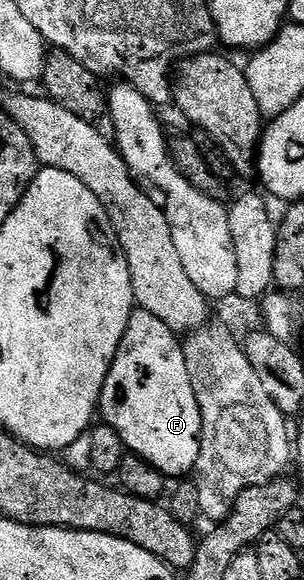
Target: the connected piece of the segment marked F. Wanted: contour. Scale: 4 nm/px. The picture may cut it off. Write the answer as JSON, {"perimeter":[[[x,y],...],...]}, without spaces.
{"perimeter":[[[135,308],[134,314],[128,319],[124,339],[116,351],[114,362],[110,364],[110,373],[102,388],[100,417],[105,424],[118,432],[123,446],[129,452],[143,457],[166,478],[182,479],[195,472],[202,442],[200,403],[196,403],[192,379],[188,379],[188,363],[184,363],[184,351],[179,334],[173,333],[164,323],[160,323],[156,315]]]}

